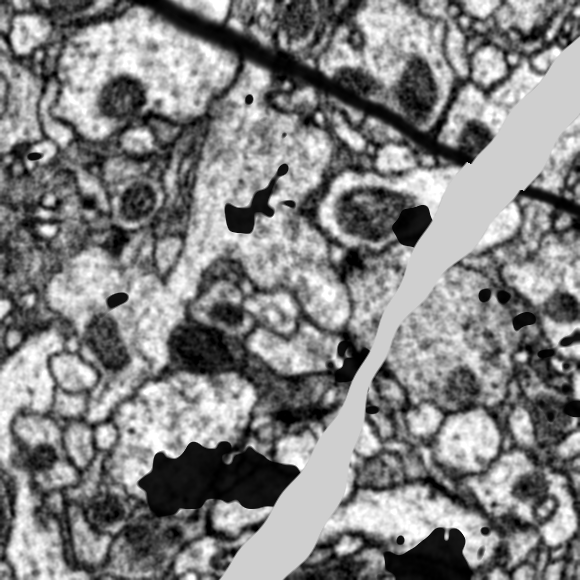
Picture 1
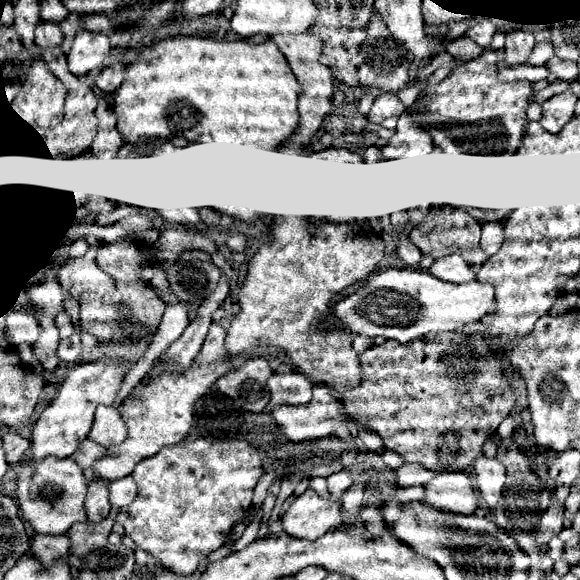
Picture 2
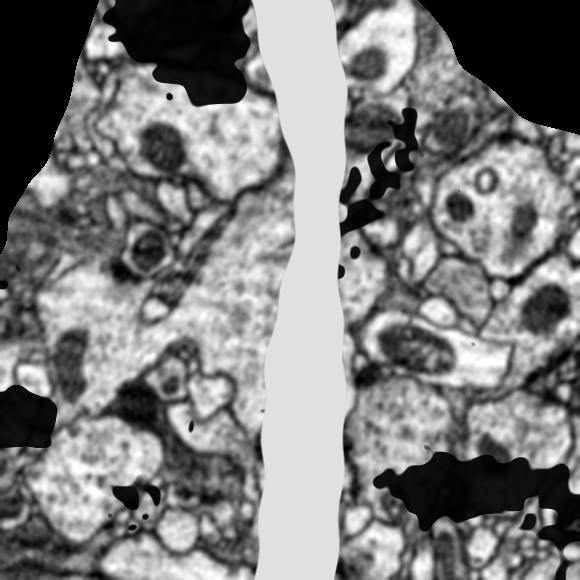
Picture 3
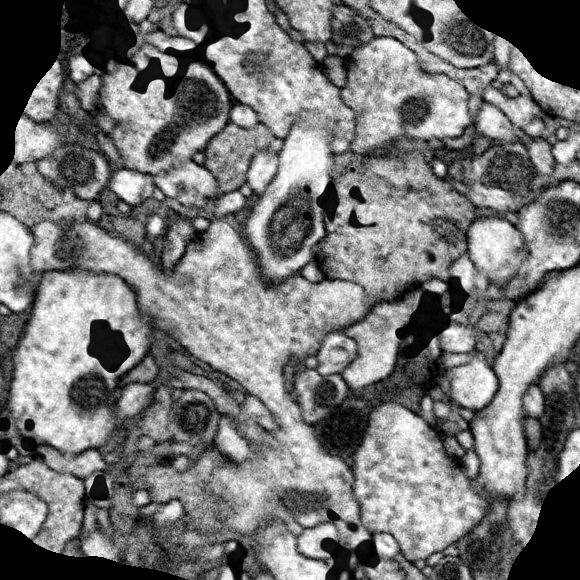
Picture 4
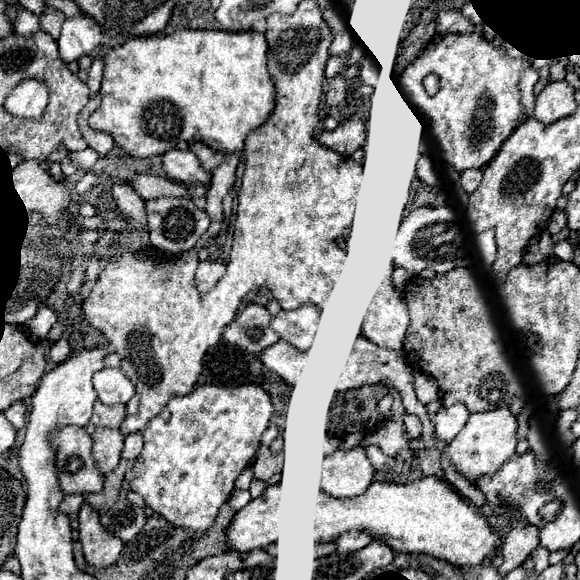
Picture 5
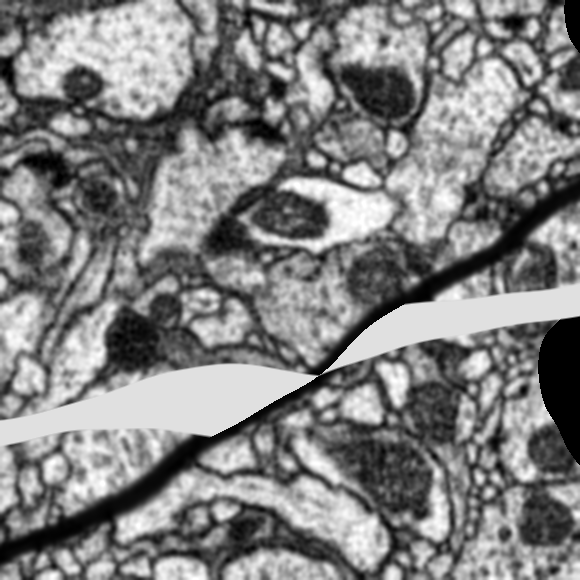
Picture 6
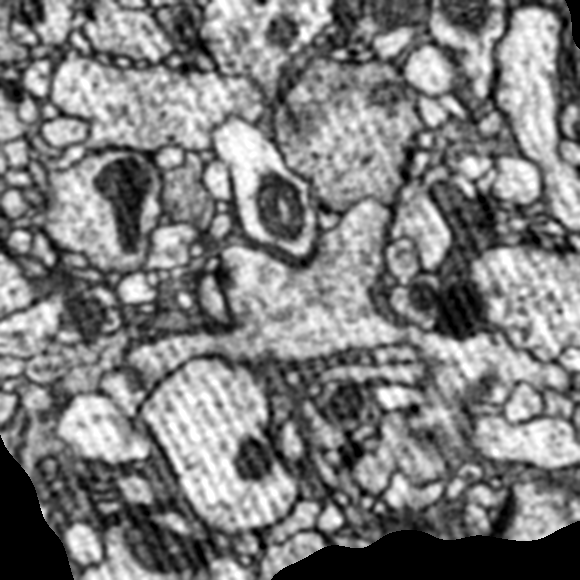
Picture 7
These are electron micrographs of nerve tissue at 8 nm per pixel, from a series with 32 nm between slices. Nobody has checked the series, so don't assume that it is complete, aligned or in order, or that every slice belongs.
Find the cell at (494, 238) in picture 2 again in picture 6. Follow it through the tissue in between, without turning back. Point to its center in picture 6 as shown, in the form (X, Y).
(397, 141)

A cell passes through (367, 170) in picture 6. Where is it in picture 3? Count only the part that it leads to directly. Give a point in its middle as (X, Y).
(439, 311)

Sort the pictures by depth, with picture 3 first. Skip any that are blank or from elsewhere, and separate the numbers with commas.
3, 5, 1, 4, 7, 2, 6

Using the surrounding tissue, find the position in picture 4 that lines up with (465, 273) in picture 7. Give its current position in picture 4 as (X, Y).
(369, 408)

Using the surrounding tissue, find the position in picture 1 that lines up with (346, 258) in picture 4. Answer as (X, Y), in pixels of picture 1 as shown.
(368, 285)

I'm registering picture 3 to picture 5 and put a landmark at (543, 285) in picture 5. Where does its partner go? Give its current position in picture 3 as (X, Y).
(533, 415)

